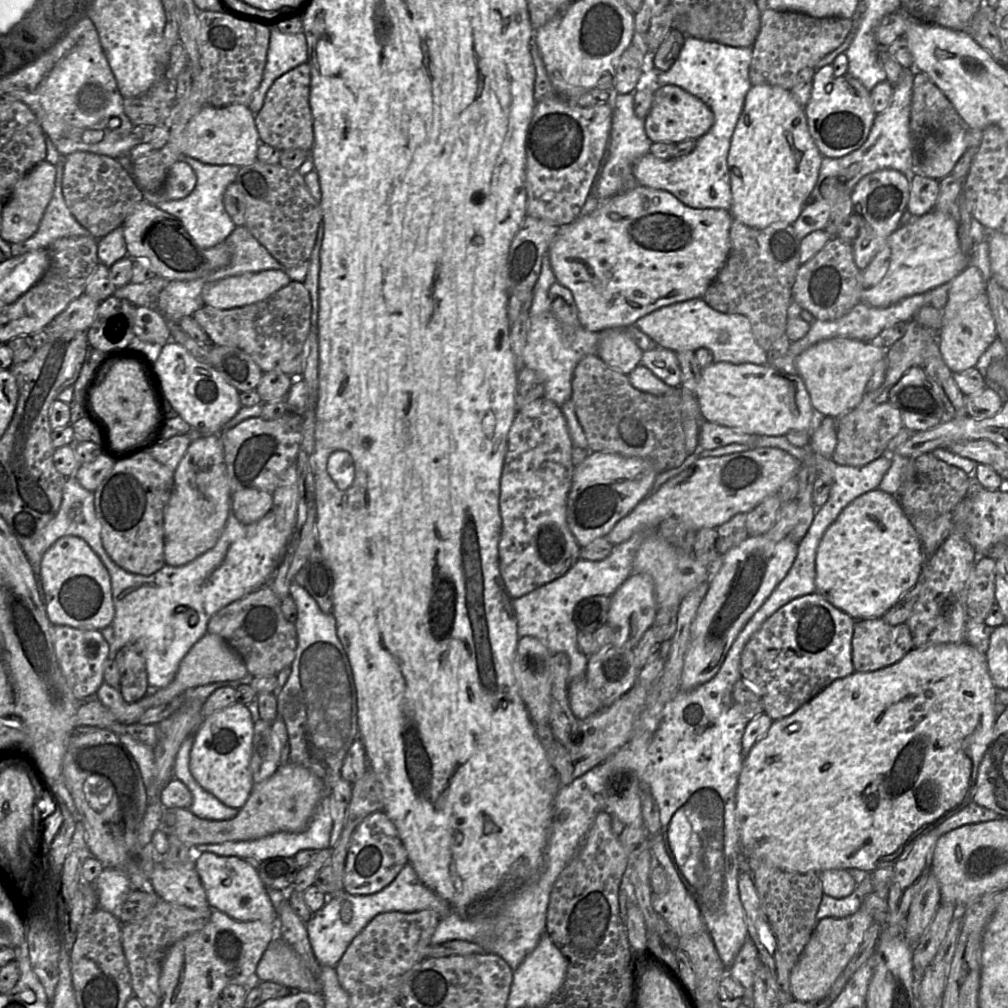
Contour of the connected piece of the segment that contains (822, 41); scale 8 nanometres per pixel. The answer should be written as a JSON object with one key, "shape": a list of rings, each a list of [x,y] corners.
{"shape":[[[767,8],[761,14],[761,29],[752,46],[753,55],[749,76],[752,85],[779,86],[791,90],[799,72],[806,67],[817,67],[818,62],[840,47],[853,27],[853,18],[815,18],[795,11],[775,11]]]}

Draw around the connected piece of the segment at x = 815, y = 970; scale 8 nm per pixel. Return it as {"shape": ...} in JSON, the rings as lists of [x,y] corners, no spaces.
{"shape":[[[861,908],[848,917],[825,917],[818,921],[790,974],[794,1000],[800,1002],[822,1000],[858,950],[865,932],[873,922],[874,918]]]}

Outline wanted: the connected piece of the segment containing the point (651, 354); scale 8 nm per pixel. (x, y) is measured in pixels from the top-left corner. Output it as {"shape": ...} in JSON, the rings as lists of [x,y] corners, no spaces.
{"shape":[[[656,346],[653,349],[643,351],[641,364],[671,387],[680,386],[682,383],[676,352],[670,349]]]}

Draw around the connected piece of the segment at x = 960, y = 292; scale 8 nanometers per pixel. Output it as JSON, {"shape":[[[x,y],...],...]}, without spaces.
{"shape":[[[969,265],[949,283],[948,302],[939,331],[940,350],[953,373],[976,367],[981,356],[998,339],[996,321],[989,306],[987,281],[975,265]]]}

